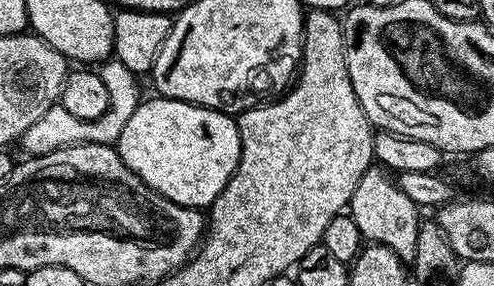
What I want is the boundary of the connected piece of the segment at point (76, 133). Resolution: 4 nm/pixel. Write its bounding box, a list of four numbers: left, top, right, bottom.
[22,59,142,157]

